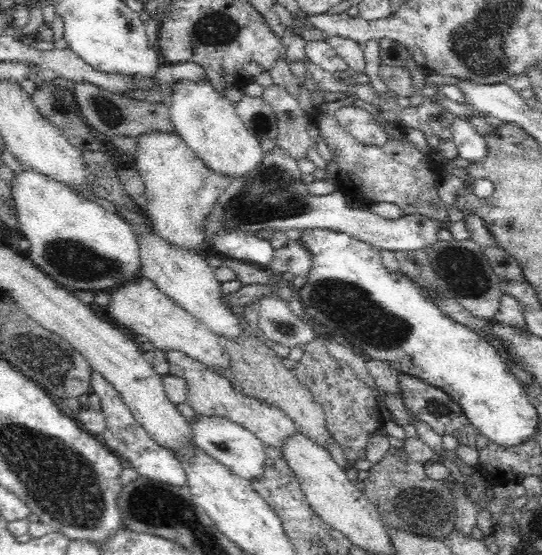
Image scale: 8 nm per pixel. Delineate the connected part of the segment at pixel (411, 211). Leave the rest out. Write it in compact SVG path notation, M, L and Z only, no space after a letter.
M349 97L324 103L312 112L311 121L318 128L319 136L322 136L329 146L339 166L335 180L337 188L344 195L353 196L354 201L359 200L363 205L389 202L397 204L404 215L430 217L447 232L451 223L448 219L448 208L437 195L437 182L441 179L442 165L436 163L432 157L426 157L418 150L418 146L408 142L406 136L402 136L399 125L394 122L386 124L385 131L389 133L389 139L384 146L360 144L335 118L336 111L343 106L357 106L373 114L380 110L358 97Z

